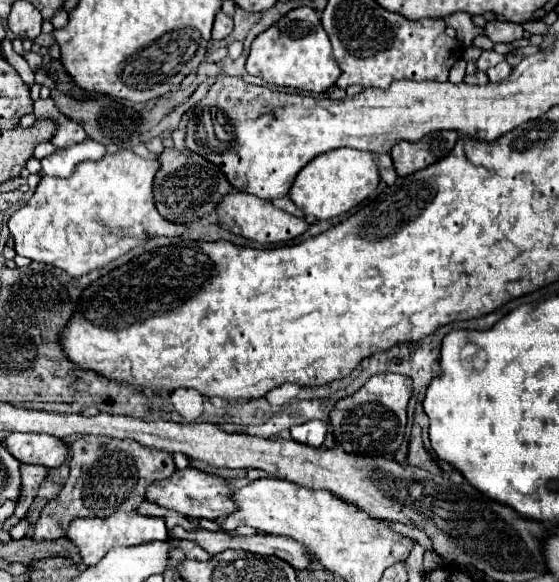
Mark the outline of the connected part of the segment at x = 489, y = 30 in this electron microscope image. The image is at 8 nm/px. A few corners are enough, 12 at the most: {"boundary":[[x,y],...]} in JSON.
{"boundary":[[489,21],[485,35],[493,43],[523,37],[523,27],[511,21]]}

